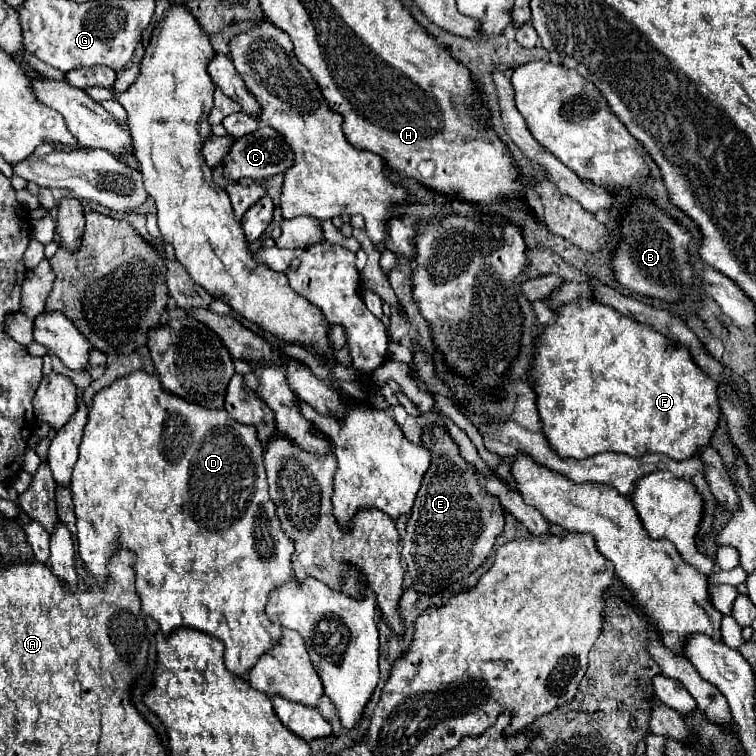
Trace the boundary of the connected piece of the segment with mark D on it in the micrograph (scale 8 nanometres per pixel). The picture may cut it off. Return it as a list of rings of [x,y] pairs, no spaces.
[[[131,372],[129,376],[113,382],[109,388],[103,388],[95,394],[93,404],[89,408],[89,420],[83,430],[83,442],[79,446],[79,460],[73,468],[71,478],[71,492],[77,516],[77,540],[79,540],[79,554],[85,568],[95,578],[107,578],[107,562],[115,556],[119,548],[125,548],[135,554],[133,570],[137,574],[137,592],[141,596],[141,608],[153,620],[159,622],[163,636],[169,636],[177,628],[193,628],[205,632],[225,644],[225,666],[231,674],[245,678],[245,674],[257,664],[257,660],[269,652],[281,640],[281,628],[277,624],[269,624],[265,614],[265,606],[269,594],[289,578],[293,578],[291,556],[293,556],[293,542],[281,532],[273,502],[267,494],[267,480],[265,480],[265,466],[263,466],[263,448],[257,444],[255,428],[245,424],[237,424],[227,416],[225,410],[213,412],[211,408],[197,408],[195,404],[185,404],[185,400],[177,400],[177,396],[169,396],[163,392],[157,376],[149,376],[147,372]]]

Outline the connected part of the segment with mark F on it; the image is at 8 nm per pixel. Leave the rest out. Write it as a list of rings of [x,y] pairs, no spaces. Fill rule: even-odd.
[[[581,300],[581,302],[569,302],[565,306],[561,306],[557,310],[559,318],[557,324],[547,326],[541,334],[541,346],[537,348],[535,354],[535,368],[531,370],[531,376],[535,380],[535,394],[537,394],[537,410],[543,422],[543,432],[549,440],[549,444],[553,446],[553,450],[561,456],[561,458],[591,458],[595,454],[601,452],[621,452],[633,458],[641,458],[647,452],[657,452],[657,454],[665,454],[673,460],[687,460],[691,456],[695,456],[701,448],[709,446],[709,440],[719,424],[721,418],[721,408],[719,408],[719,396],[717,396],[717,382],[713,378],[709,378],[691,358],[689,348],[679,346],[675,342],[671,342],[667,336],[663,336],[661,332],[653,330],[651,326],[645,324],[637,324],[635,320],[629,320],[627,316],[623,316],[621,312],[617,312],[611,306],[605,306],[601,302],[593,302],[593,300]]]

